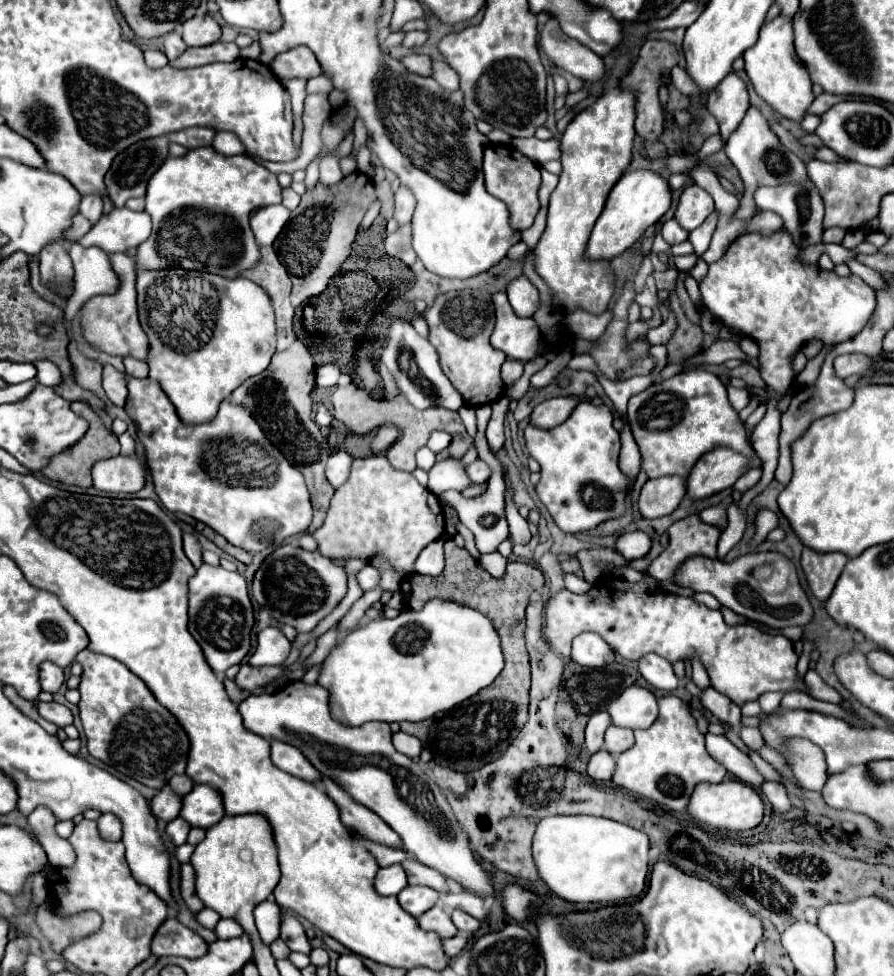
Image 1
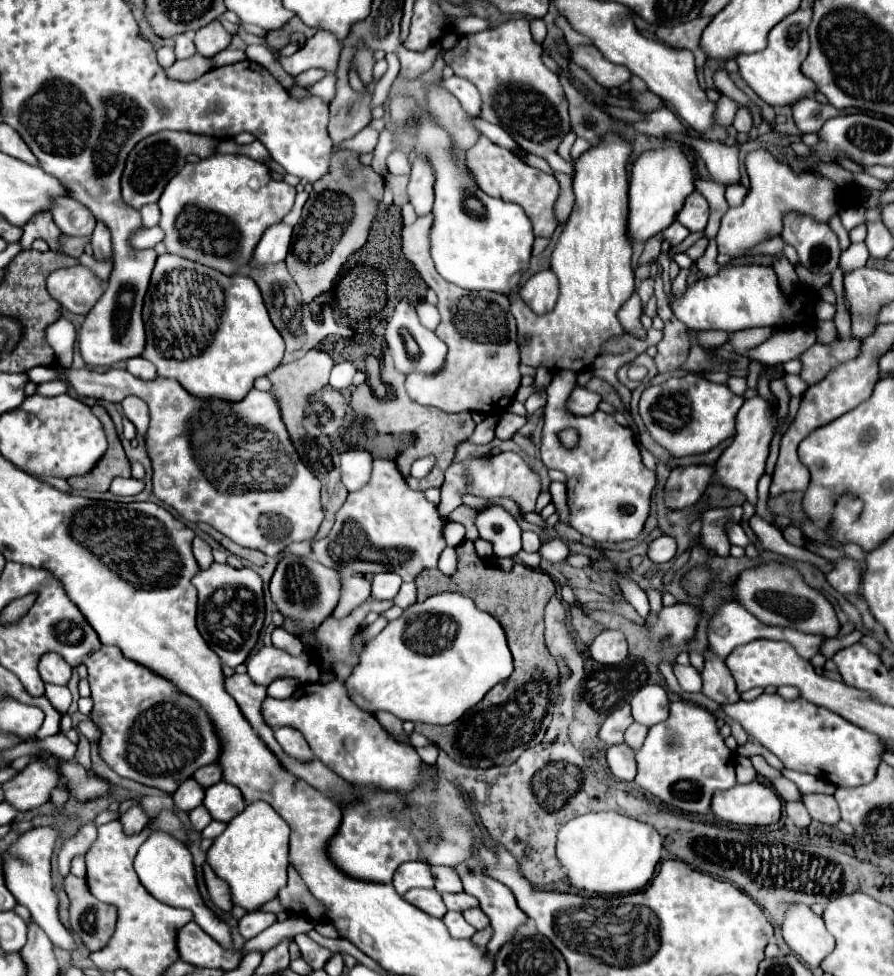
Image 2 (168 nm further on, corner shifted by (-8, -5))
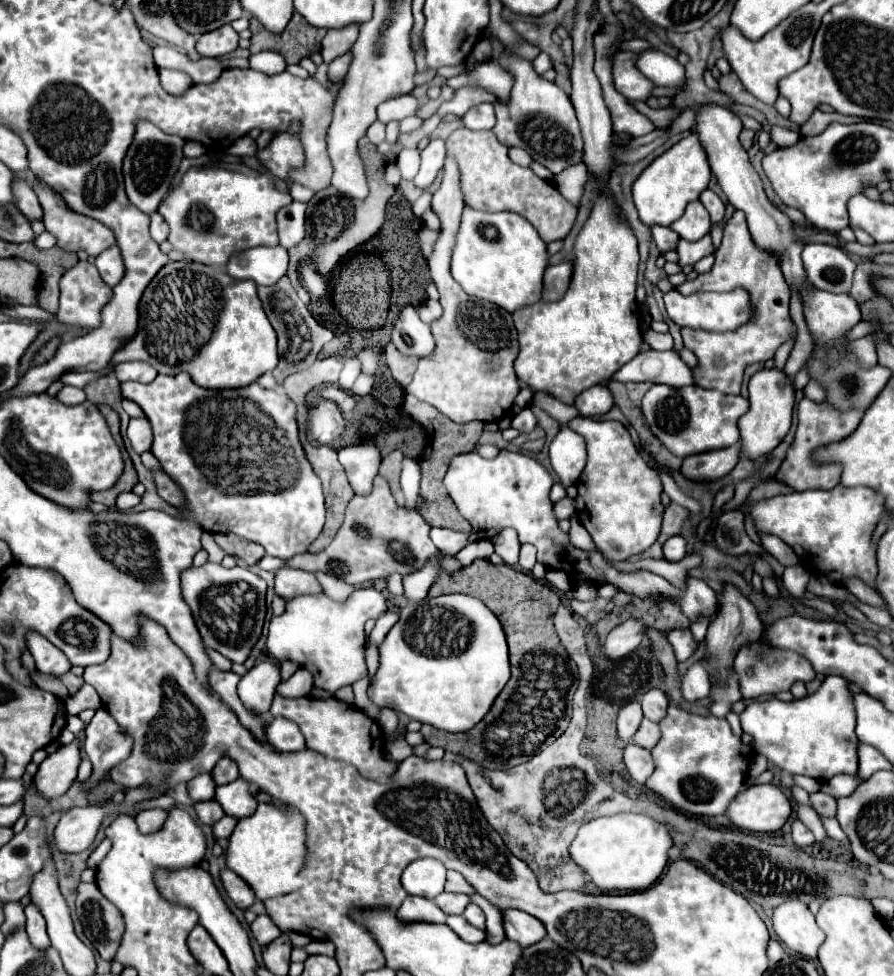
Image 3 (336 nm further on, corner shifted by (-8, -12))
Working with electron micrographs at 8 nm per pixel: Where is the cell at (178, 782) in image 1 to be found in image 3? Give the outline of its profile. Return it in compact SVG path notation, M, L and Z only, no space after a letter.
M221 758L221 760L215 764L215 768L211 770L211 776L213 776L213 780L215 780L217 786L229 784L229 782L233 782L233 780L239 778L237 764L235 764L233 760L229 760L229 758Z

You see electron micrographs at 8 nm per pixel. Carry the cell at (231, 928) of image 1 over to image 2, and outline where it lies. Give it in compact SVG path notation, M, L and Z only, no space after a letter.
M251 911L245 917L241 917L239 921L239 933L245 939L253 939L255 935L259 935L261 931L265 931L269 925L273 925L277 921L275 913L265 913L265 911Z

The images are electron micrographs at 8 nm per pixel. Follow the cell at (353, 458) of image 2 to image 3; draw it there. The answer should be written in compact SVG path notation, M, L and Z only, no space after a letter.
M357 444L339 450L339 462L347 472L347 480L357 496L367 496L373 486L373 478L379 470L381 456L375 444Z

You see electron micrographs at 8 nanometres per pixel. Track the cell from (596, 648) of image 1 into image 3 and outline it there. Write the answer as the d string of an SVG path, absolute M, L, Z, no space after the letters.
M627 620L615 626L603 644L603 654L609 660L621 660L629 656L639 646L641 638L645 636L645 630L645 624L639 620Z

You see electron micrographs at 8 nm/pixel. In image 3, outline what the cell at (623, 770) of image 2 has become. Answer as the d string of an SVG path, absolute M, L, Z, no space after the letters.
M627 744L627 748L623 750L623 762L629 776L639 784L643 784L653 772L653 760L649 756L649 750L639 748L635 744Z

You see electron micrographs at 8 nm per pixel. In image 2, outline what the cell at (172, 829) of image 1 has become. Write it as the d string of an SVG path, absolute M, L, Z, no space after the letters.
M203 805L195 807L195 809L189 813L189 817L191 817L191 827L193 827L195 831L203 831L203 829L211 823L211 819L213 819Z

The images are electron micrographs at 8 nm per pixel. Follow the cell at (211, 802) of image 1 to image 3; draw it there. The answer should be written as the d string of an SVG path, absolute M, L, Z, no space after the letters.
M243 778L225 786L217 786L215 800L221 804L225 814L233 818L245 818L257 808L255 798L251 796L251 786Z

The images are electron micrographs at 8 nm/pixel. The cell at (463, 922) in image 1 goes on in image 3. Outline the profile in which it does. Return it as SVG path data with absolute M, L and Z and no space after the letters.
M469 904L469 906L465 908L463 916L465 916L465 920L467 920L469 924L473 924L475 928L481 928L481 930L485 930L485 914L481 912L481 908L479 908L479 906L475 906L475 904Z

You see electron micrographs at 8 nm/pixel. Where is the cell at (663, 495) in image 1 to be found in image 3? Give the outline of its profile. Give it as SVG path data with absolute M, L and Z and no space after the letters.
M739 444L723 448L723 450L711 450L705 454L687 456L681 464L681 474L691 482L715 482L723 476L727 476L735 464L739 462Z

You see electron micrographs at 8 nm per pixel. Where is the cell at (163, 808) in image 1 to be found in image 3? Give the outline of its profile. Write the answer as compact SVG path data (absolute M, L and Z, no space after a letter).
M201 774L187 784L187 790L193 802L205 802L215 796L215 782L211 780L211 774Z

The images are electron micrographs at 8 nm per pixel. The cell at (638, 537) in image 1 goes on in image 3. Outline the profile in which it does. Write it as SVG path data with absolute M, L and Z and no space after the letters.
M671 536L663 544L663 556L669 562L679 562L685 556L685 540L681 536Z

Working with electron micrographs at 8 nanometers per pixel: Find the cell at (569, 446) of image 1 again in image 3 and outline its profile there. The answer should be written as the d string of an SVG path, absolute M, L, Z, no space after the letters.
M577 416L567 426L585 438L589 454L587 466L577 482L579 492L575 510L579 522L609 560L627 560L629 556L647 550L657 540L663 518L663 504L659 498L663 488L657 472L637 454L635 444L621 422Z

